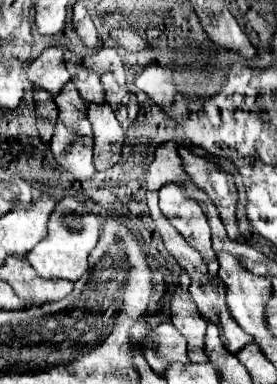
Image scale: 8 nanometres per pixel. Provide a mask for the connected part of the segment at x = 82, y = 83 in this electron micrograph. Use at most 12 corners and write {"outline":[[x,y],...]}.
{"outline":[[80,73],[76,87],[86,103],[104,101],[98,75]]}

